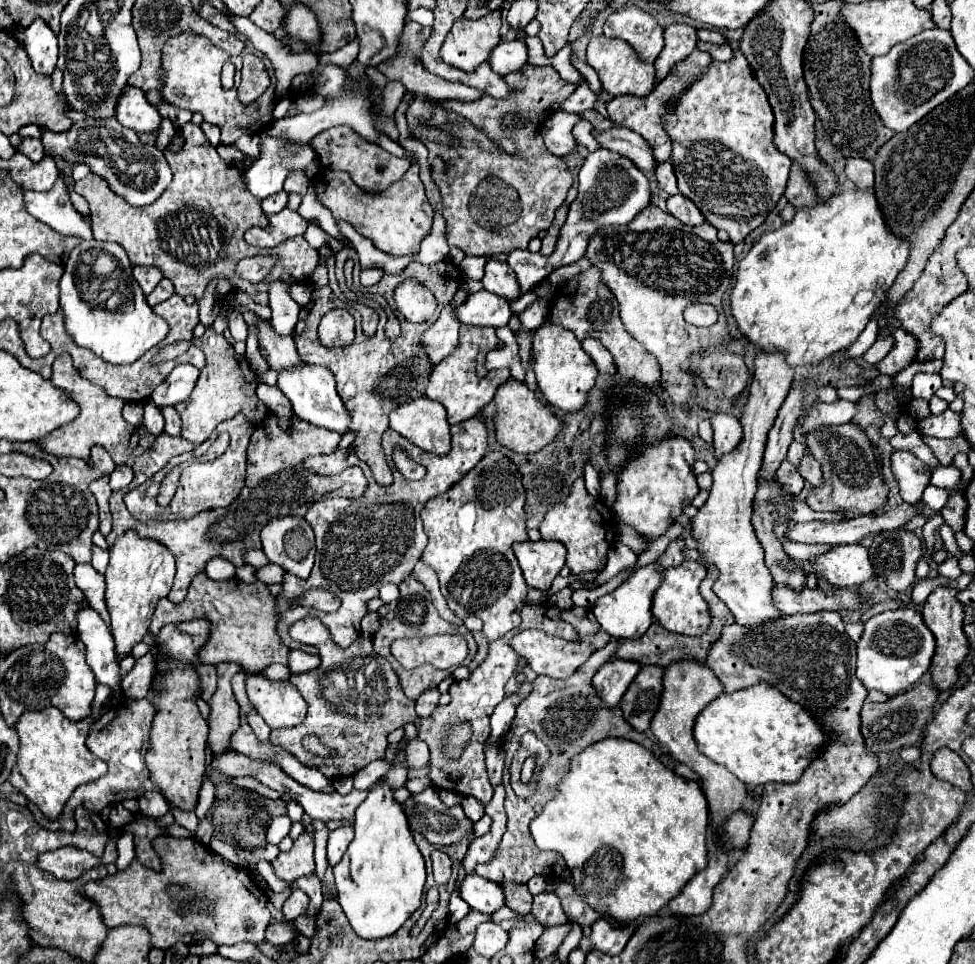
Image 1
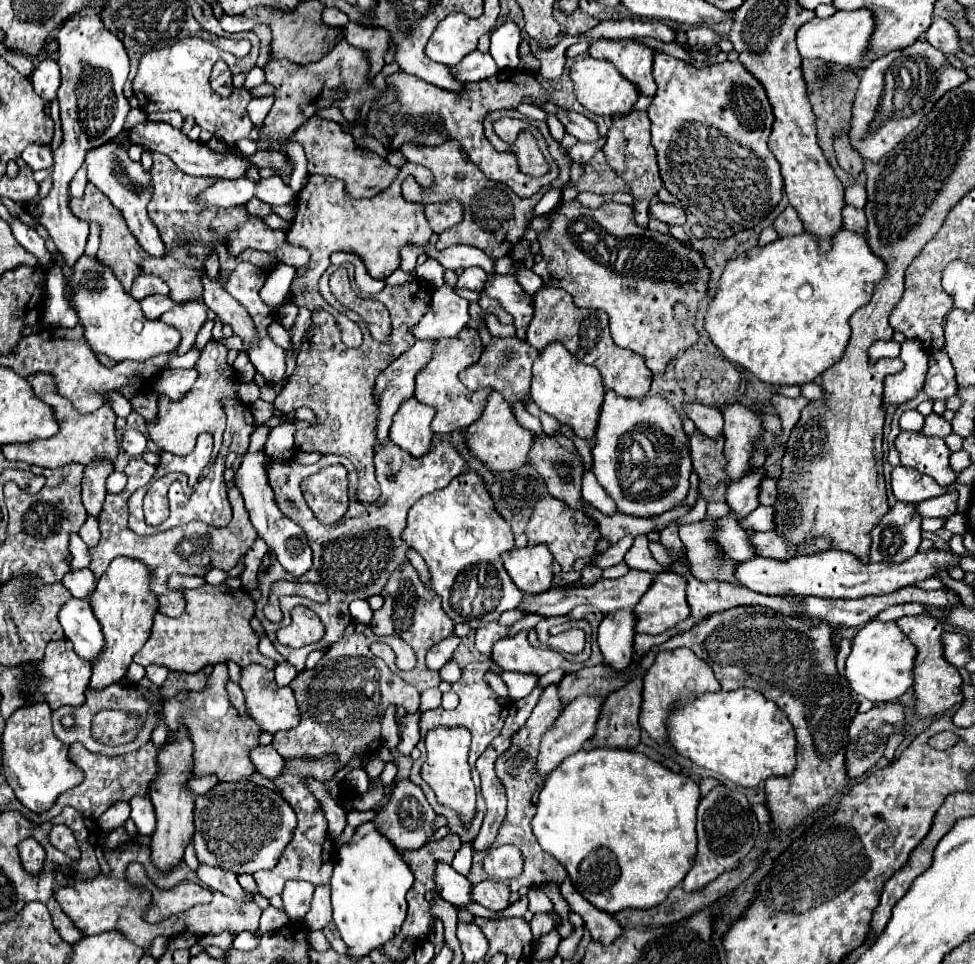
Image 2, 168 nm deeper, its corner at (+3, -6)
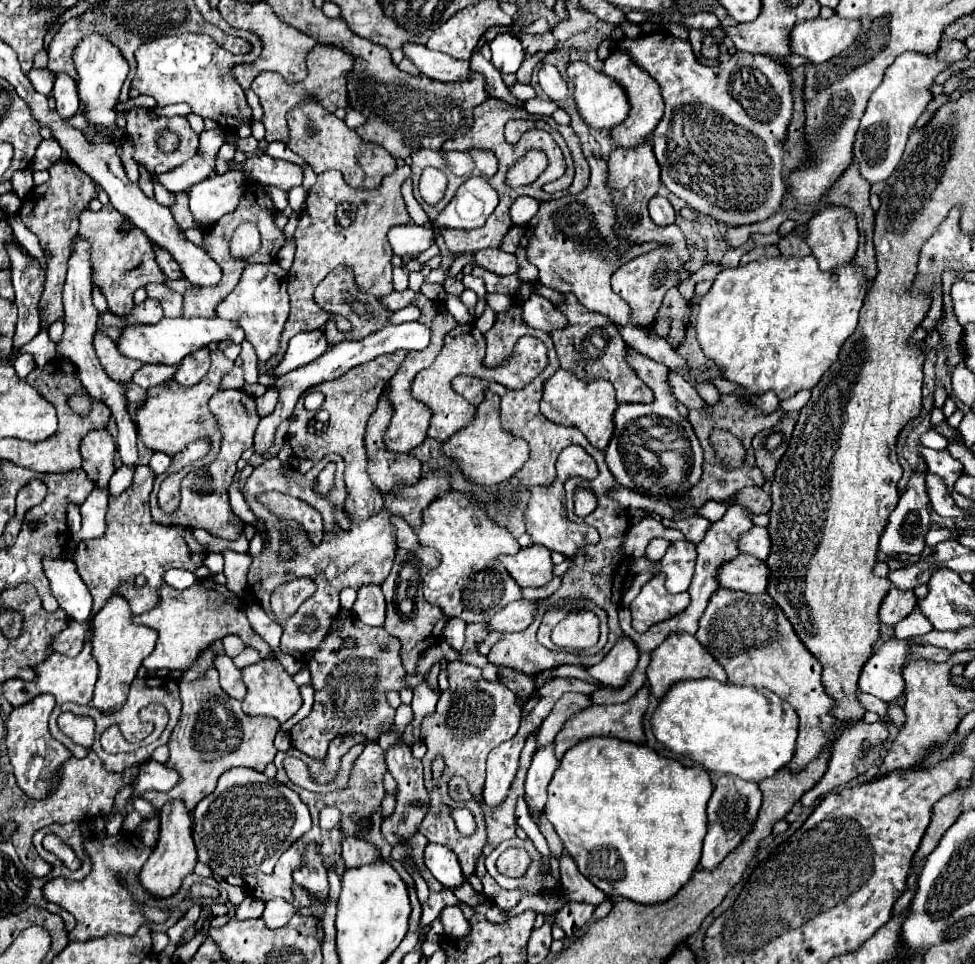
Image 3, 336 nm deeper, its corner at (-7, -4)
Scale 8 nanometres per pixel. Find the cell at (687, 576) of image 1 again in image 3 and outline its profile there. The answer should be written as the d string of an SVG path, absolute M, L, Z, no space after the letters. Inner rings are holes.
M656 573L648 583L642 585L638 597L630 603L632 627L638 633L646 633L646 629L650 629L652 625L666 621L676 613L682 613L688 605L690 605L690 595L668 593L662 581L662 573Z

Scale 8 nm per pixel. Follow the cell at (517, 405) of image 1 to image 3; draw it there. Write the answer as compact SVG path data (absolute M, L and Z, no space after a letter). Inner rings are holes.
M490 389L484 391L484 395L486 395L486 399L484 399L484 403L480 403L476 407L474 421L470 425L466 425L466 429L454 433L454 437L450 437L450 441L444 441L440 451L460 467L462 475L466 479L470 479L470 483L490 487L490 485L510 479L530 457L530 447L526 447L526 441L520 441L502 429L500 397L496 393L492 393Z

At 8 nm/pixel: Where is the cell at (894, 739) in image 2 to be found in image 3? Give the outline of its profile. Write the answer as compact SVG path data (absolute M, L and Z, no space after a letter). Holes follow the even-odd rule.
M889 703L887 711L895 727L900 730L905 721L903 709L897 705L891 705Z

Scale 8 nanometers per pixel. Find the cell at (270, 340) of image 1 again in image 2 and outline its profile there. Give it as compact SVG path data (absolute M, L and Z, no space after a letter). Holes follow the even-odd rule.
M204 275L202 285L204 285L202 299L218 315L218 319L222 319L222 323L232 325L234 335L238 335L246 347L256 343L256 327L248 311L226 289L222 289L218 281L210 281Z

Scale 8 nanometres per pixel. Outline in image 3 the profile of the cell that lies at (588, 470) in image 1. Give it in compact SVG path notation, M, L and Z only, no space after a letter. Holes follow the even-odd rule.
M532 295L528 301L524 301L522 311L524 311L526 325L530 325L532 329L550 333L566 327L566 317L548 299L540 295Z

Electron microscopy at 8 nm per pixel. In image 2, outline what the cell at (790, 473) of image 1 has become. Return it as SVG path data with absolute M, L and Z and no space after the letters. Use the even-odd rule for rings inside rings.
M766 477L760 485L760 505L774 505L778 499L778 489L776 489L776 479Z

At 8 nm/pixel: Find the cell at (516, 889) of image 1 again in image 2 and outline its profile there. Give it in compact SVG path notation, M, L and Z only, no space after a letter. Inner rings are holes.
M482 881L474 887L472 897L476 903L488 909L502 911L510 905L510 887L502 881Z

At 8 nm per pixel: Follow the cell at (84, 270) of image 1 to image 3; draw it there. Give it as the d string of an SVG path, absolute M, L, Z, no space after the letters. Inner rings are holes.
M162 319L158 325L132 325L122 331L118 349L122 355L130 359L138 359L146 365L178 365L186 355L208 347L210 343L222 343L222 341L232 341L232 343L242 343L244 333L238 325L226 319Z

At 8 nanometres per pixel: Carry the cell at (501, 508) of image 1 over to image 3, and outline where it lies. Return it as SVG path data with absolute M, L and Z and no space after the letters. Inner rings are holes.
M448 491L436 497L422 511L422 527L416 531L420 545L434 547L442 553L442 563L424 577L424 597L446 613L446 617L460 617L466 623L486 623L498 609L522 597L516 581L496 563L498 555L512 555L520 551L516 539L502 527L494 525L480 507L476 507L464 493Z

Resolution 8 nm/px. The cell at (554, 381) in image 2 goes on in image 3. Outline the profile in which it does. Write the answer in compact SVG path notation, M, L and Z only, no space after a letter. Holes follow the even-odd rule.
M560 369L554 373L554 377L550 377L544 385L544 395L540 401L540 411L546 419L550 419L552 423L564 425L564 427L576 427L580 429L586 439L590 441L592 447L604 451L614 435L614 409L618 407L616 397L614 397L614 387L610 385L610 381L598 379L592 381L590 385L582 379L578 379L576 375Z

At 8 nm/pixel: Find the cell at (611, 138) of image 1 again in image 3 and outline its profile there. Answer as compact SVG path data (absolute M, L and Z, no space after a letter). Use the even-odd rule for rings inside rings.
M542 65L538 69L538 79L540 85L544 89L544 93L552 99L552 101L564 101L566 95L570 95L566 81L562 79L562 75L558 73L558 69L554 65Z

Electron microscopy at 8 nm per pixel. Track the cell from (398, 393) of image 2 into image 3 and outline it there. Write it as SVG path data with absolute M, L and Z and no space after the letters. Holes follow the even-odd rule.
M382 395L380 401L378 401L378 409L374 411L374 415L368 419L368 425L366 425L366 437L364 437L364 445L366 445L366 453L368 453L368 475L374 483L376 489L380 489L380 493L386 497L390 495L394 489L398 489L400 485L416 485L416 481L422 477L422 465L416 457L412 457L410 453L392 453L392 451L386 451L384 447L384 433L386 433L386 427L390 423L390 415L392 415L392 409L390 409L390 403L386 401L386 397Z

